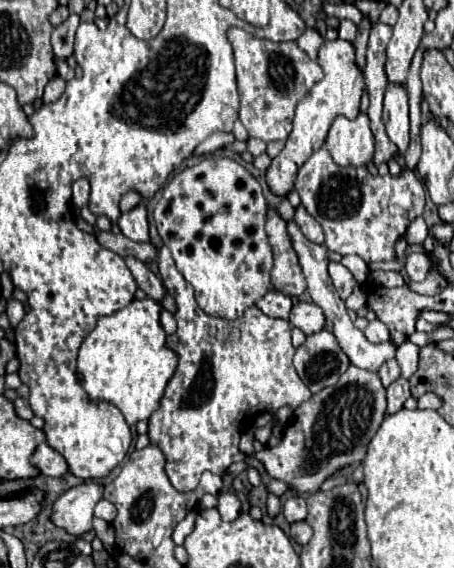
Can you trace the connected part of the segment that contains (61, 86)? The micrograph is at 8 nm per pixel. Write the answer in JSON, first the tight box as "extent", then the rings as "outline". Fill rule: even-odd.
{"extent":[43,76,65,102],"outline":[[[59,76],[51,78],[51,80],[49,80],[49,84],[45,86],[43,102],[55,102],[57,98],[61,98],[63,90],[65,90],[65,80],[63,80],[63,78],[59,78]]]}

